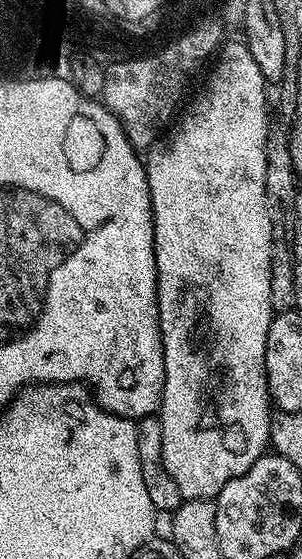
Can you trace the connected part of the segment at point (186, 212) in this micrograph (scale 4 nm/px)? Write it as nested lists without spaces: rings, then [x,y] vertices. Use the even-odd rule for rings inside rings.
[[[236,39],[236,41],[229,42],[228,45],[227,43],[228,41],[218,50],[217,57],[220,57],[220,61],[216,63],[215,70],[208,75],[207,82],[203,85],[203,90],[195,97],[195,102],[184,111],[183,118],[179,121],[179,126],[168,135],[167,141],[164,141],[164,139],[155,141],[145,153],[147,182],[149,183],[149,195],[151,196],[151,214],[153,215],[153,231],[155,232],[159,330],[161,331],[161,339],[163,340],[163,358],[165,359],[165,387],[163,388],[163,401],[159,404],[157,416],[161,423],[161,451],[163,452],[165,471],[169,471],[169,475],[173,475],[173,483],[177,483],[177,487],[181,490],[184,501],[212,500],[218,497],[219,492],[225,487],[225,483],[229,483],[233,479],[240,477],[245,471],[249,471],[249,467],[253,467],[253,463],[257,463],[257,459],[268,452],[271,439],[271,422],[273,420],[273,402],[271,393],[267,390],[267,372],[265,371],[265,347],[269,339],[269,327],[271,326],[271,318],[273,316],[271,300],[269,299],[269,279],[271,278],[271,224],[269,223],[269,207],[265,207],[265,143],[267,142],[267,131],[269,128],[269,120],[267,121],[266,89],[269,89],[269,83],[261,75],[261,67],[257,67],[257,62],[253,59],[253,55],[249,55],[249,47],[242,40]]]

